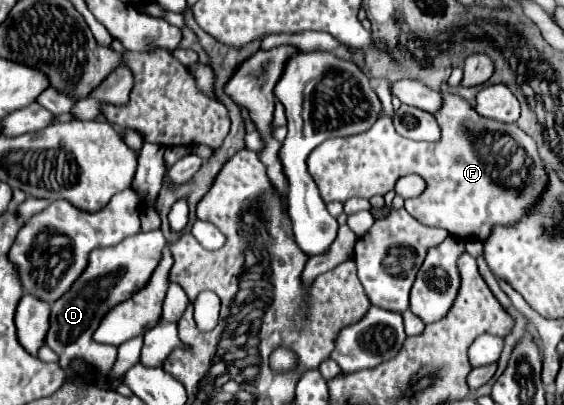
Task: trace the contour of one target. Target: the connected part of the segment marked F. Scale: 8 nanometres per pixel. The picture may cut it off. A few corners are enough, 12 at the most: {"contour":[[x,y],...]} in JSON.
{"contour":[[442,91],[438,143],[382,113],[308,155],[322,201],[426,181],[408,211],[452,237],[522,221],[548,189],[534,139]]}

